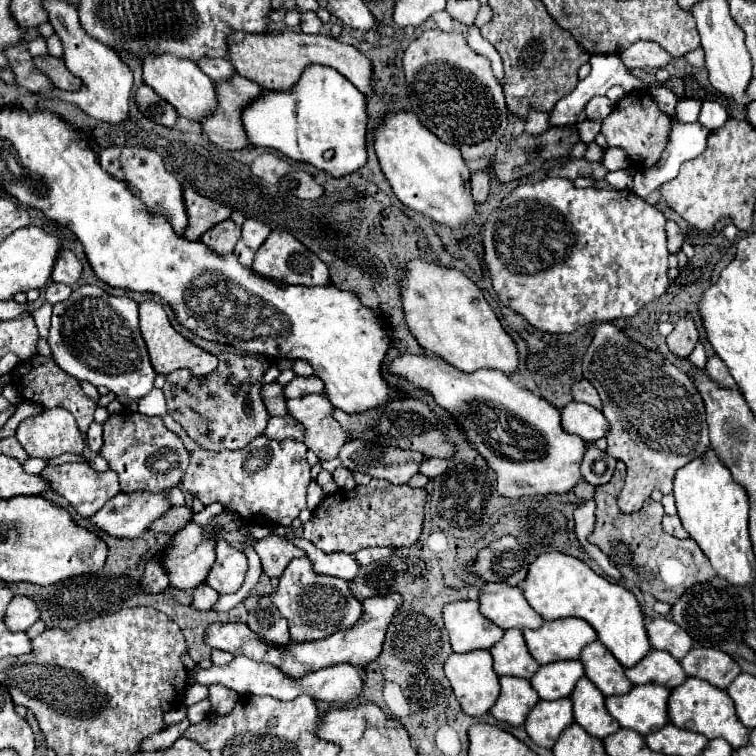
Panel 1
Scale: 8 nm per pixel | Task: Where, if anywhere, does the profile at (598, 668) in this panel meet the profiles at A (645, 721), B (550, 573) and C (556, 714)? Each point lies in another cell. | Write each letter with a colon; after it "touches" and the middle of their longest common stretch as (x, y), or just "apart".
A: touches (621, 694)
B: touches (611, 653)
C: apart

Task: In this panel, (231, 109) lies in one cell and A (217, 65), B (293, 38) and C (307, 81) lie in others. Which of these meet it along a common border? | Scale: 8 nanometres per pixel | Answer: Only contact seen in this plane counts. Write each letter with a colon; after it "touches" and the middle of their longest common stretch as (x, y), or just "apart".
A: touches (225, 79)
B: touches (251, 79)
C: touches (241, 118)

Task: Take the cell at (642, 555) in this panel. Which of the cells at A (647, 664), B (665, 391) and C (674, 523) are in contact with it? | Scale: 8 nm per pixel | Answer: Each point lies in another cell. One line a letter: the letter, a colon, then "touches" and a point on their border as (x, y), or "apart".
A: apart
B: touches (622, 488)
C: touches (670, 534)

